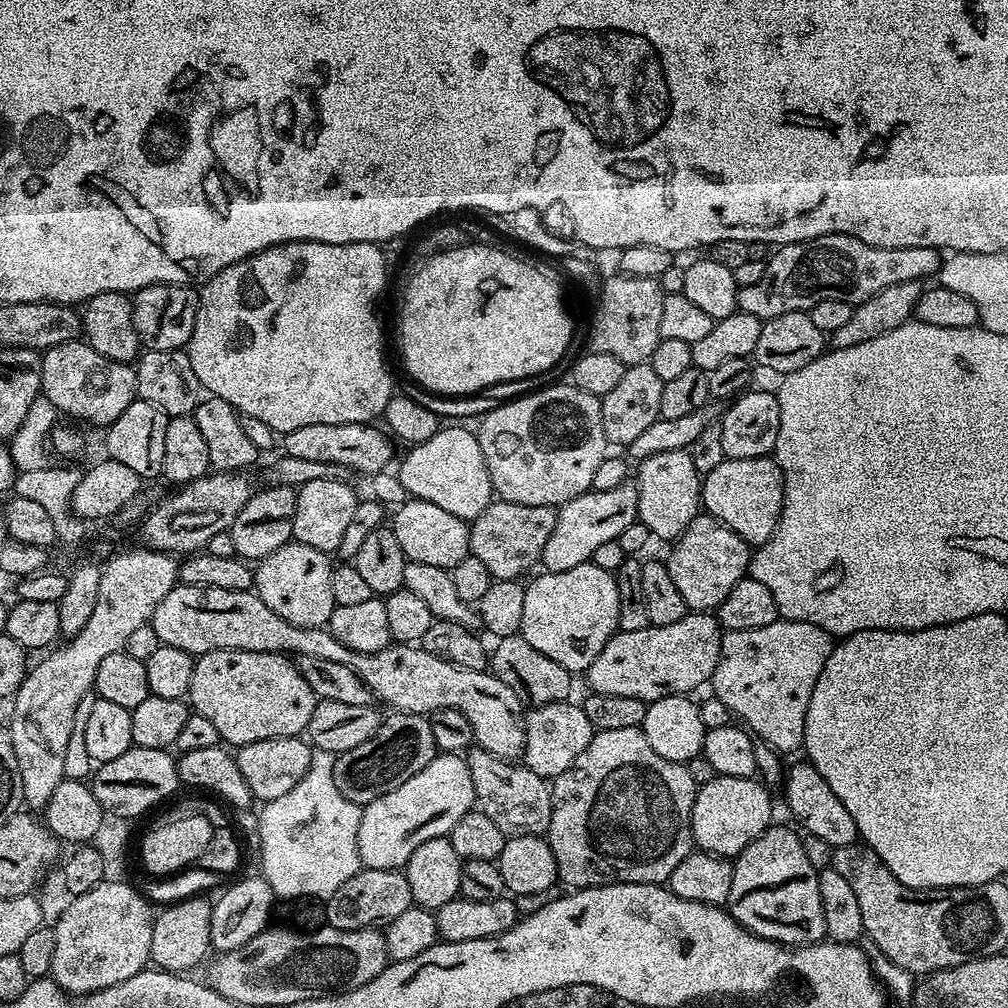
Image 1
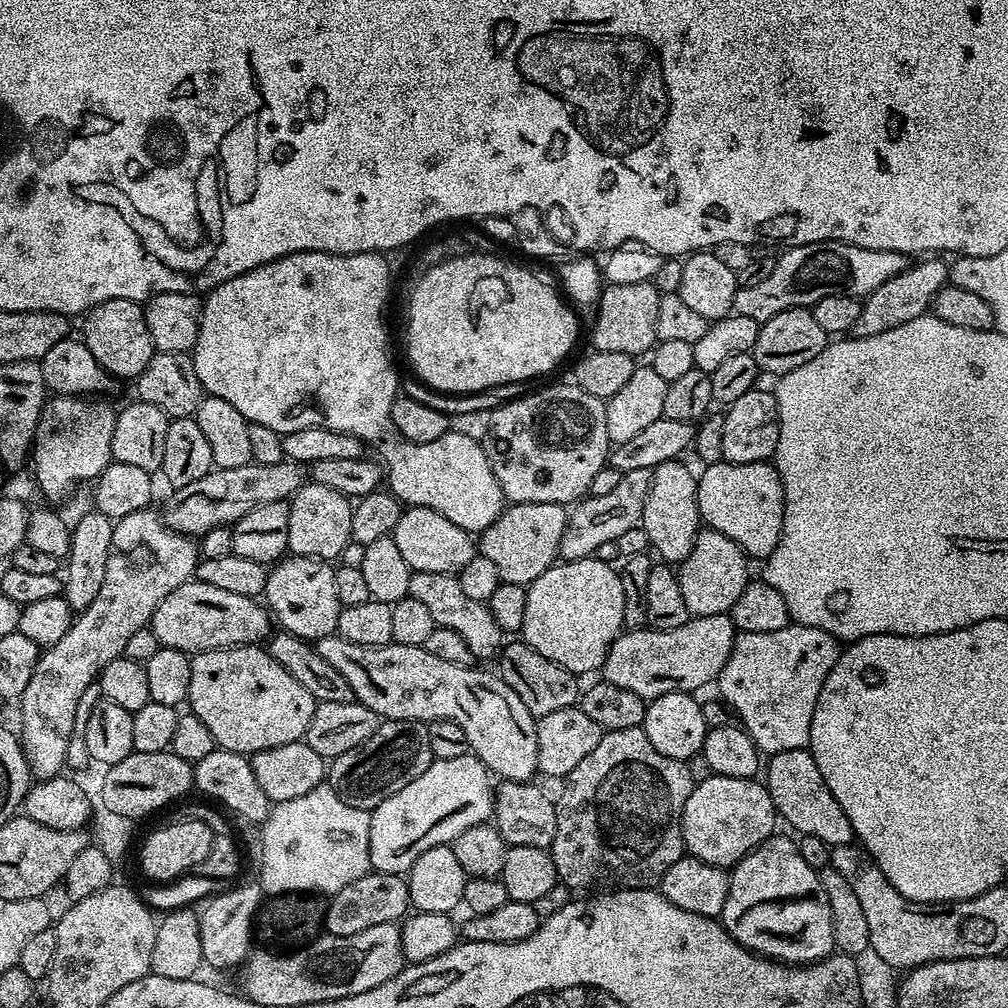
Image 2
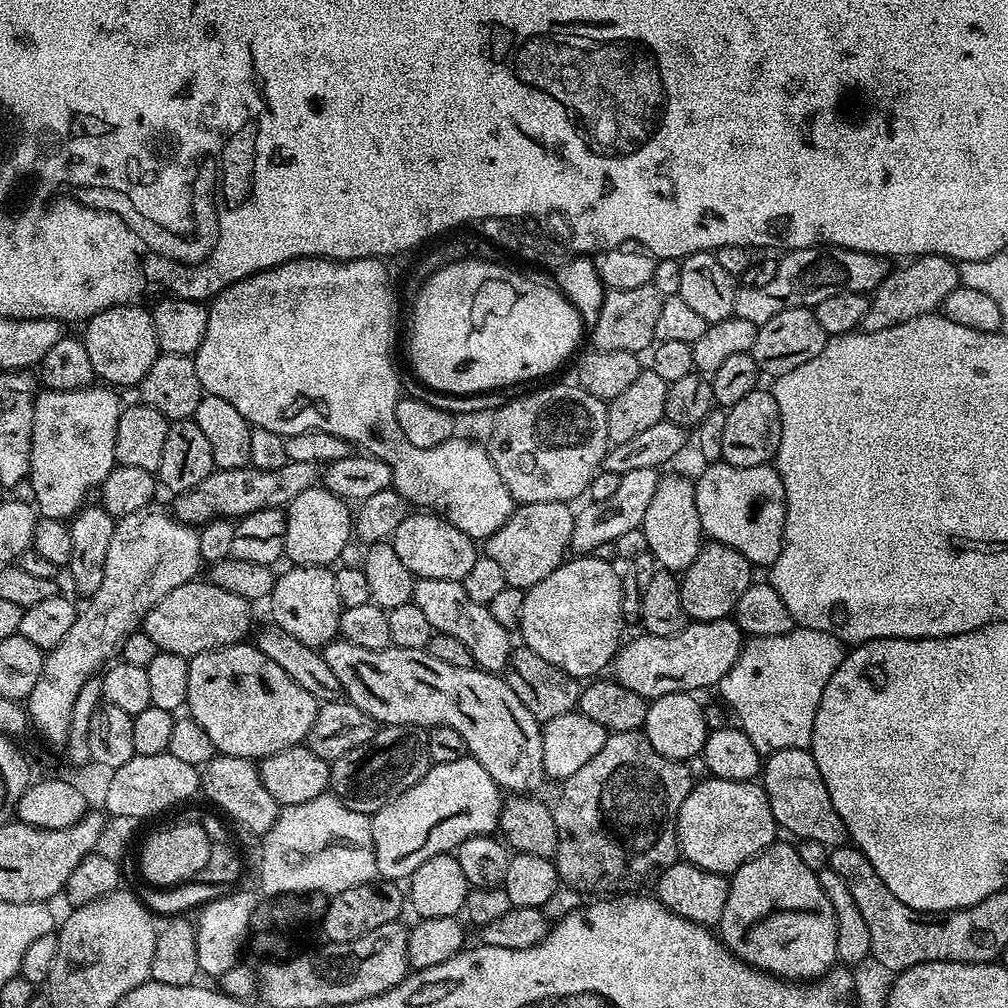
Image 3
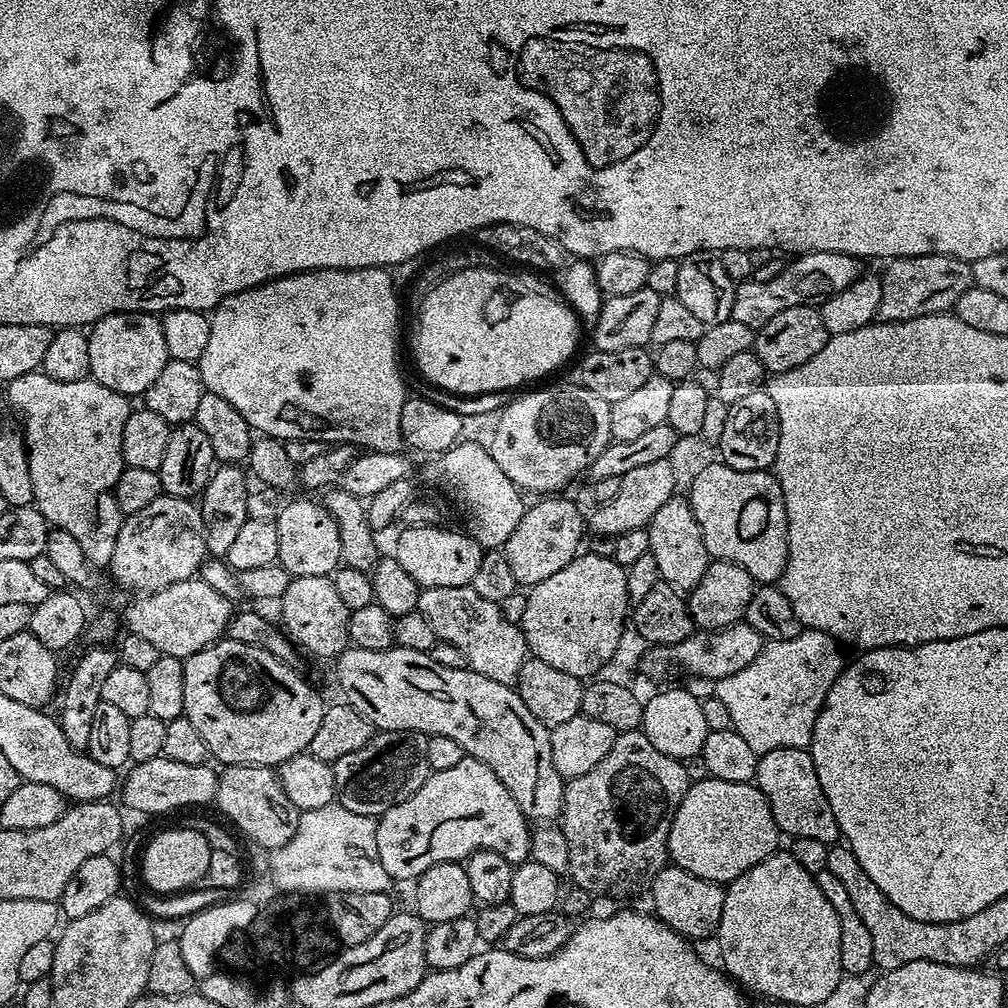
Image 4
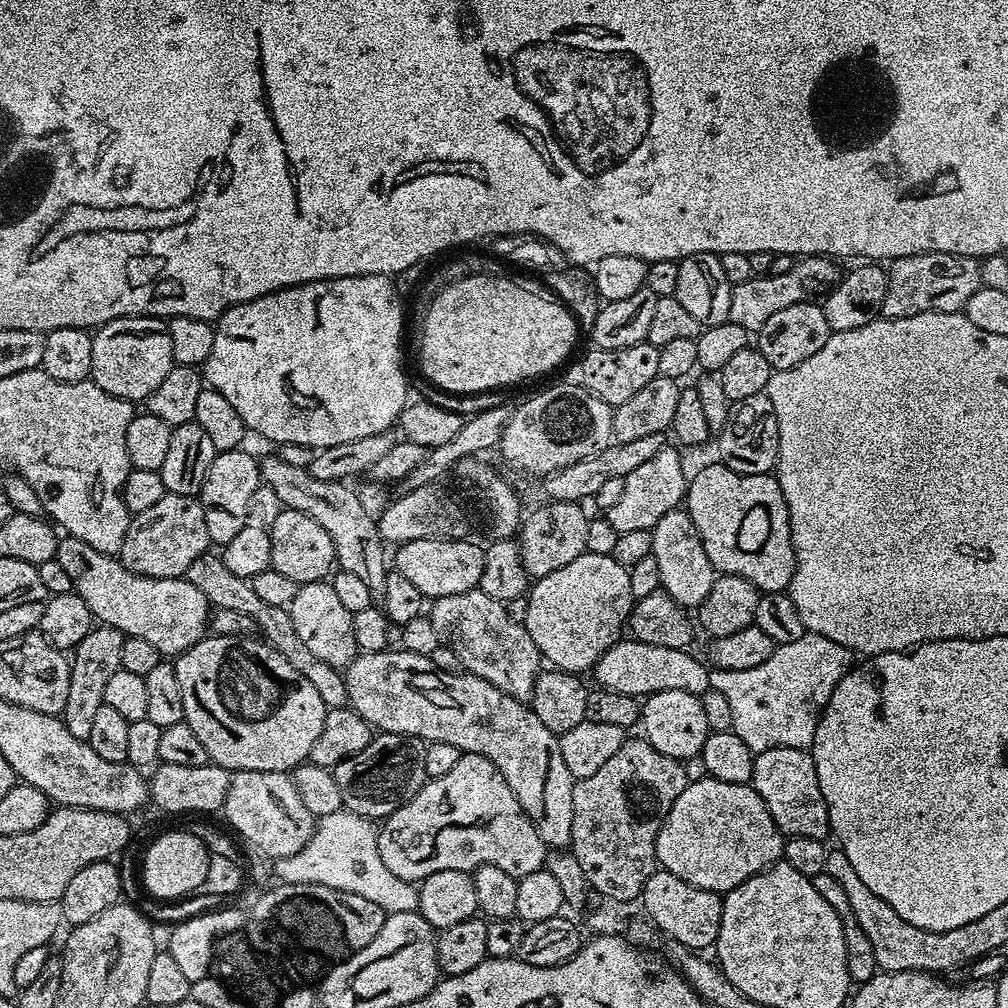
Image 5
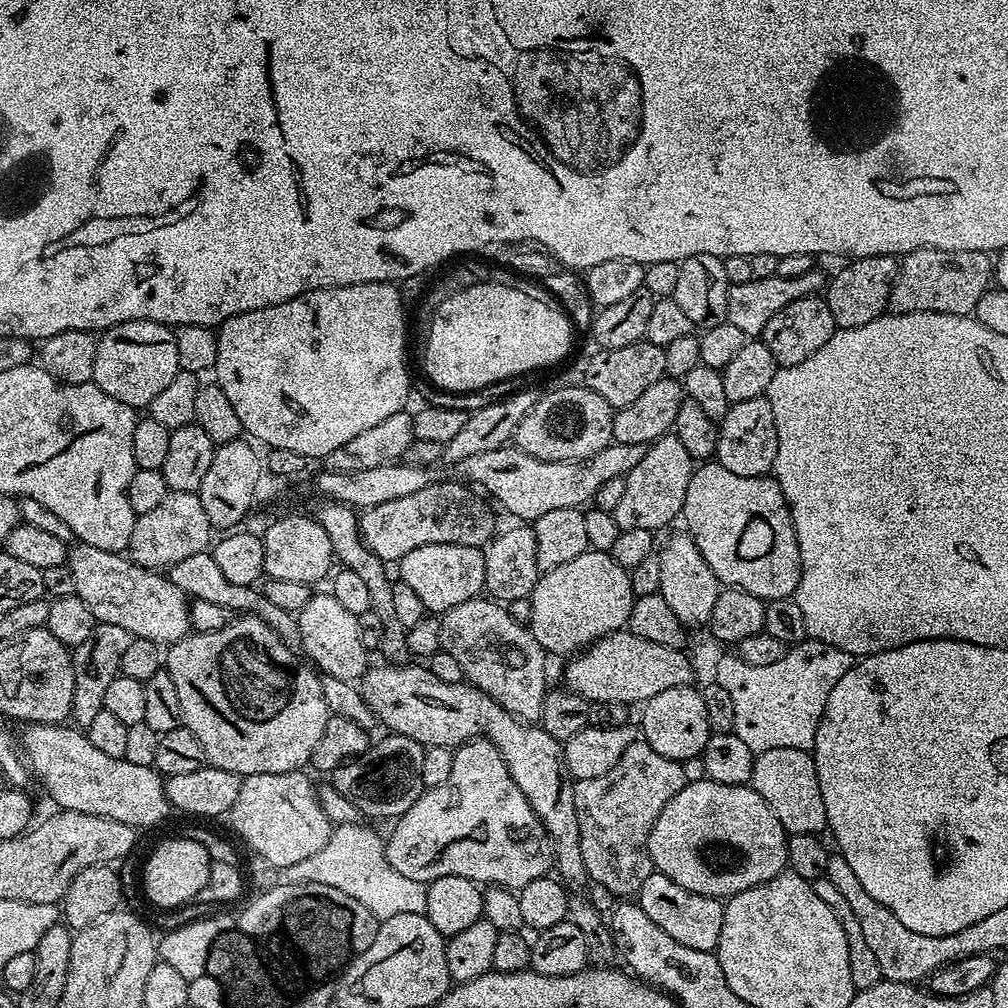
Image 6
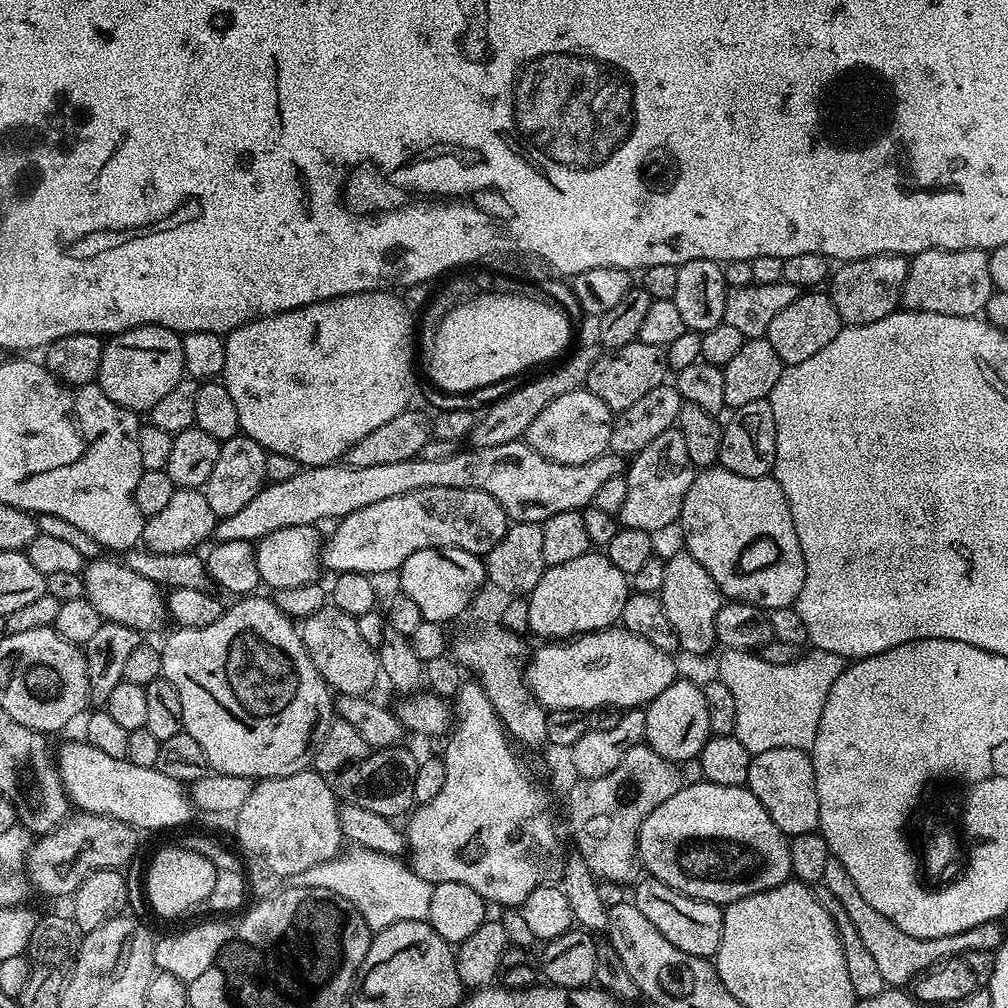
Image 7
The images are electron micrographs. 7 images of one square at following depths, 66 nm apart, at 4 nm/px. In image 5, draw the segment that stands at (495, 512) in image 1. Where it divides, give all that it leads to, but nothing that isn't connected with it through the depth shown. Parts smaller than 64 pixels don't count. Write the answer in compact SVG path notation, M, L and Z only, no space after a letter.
M554 500L541 505L541 508L534 509L529 516L527 513L523 517L518 533L522 566L532 578L554 574L554 570L562 570L562 566L574 562L574 558L588 551L586 526L590 516L580 509L579 503L570 500Z

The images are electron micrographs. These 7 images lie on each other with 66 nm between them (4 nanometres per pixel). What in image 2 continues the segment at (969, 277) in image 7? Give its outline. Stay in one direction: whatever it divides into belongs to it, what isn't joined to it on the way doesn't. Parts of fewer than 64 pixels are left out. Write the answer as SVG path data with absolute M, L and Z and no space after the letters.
M924 258L921 264L913 263L908 271L890 278L890 282L882 282L878 290L874 290L861 303L858 322L854 322L851 335L869 336L882 334L882 330L894 330L894 326L902 326L902 322L914 322L914 318L925 315L931 309L934 298L949 283L950 268L940 258Z

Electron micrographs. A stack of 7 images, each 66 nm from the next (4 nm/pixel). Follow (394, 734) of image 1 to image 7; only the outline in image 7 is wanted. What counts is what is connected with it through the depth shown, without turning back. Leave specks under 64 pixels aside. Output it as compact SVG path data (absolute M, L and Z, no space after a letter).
M404 747L377 748L369 751L365 760L340 769L334 776L334 791L337 797L343 803L362 806L362 810L374 810L374 814L389 818L400 815L403 817L416 804L414 774L418 763L418 756Z

